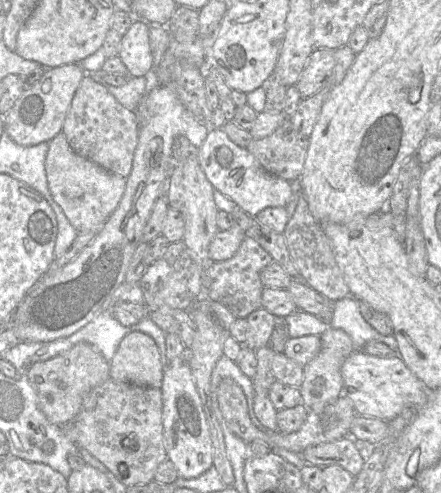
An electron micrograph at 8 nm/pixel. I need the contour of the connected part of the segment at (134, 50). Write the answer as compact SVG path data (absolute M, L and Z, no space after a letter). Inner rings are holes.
M134 20L122 36L118 56L128 70L128 77L145 76L153 68L149 42L149 24Z

